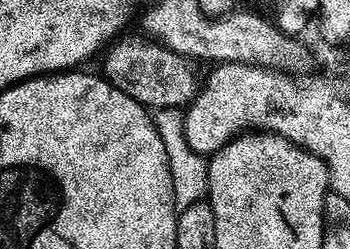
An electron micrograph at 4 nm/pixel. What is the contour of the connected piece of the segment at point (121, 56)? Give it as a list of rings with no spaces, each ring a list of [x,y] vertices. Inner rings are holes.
[[[121,37],[107,47],[104,58],[103,77],[113,82],[118,89],[153,111],[184,108],[196,97],[202,86],[196,79],[193,59],[176,54],[156,40],[143,42],[140,38]]]

